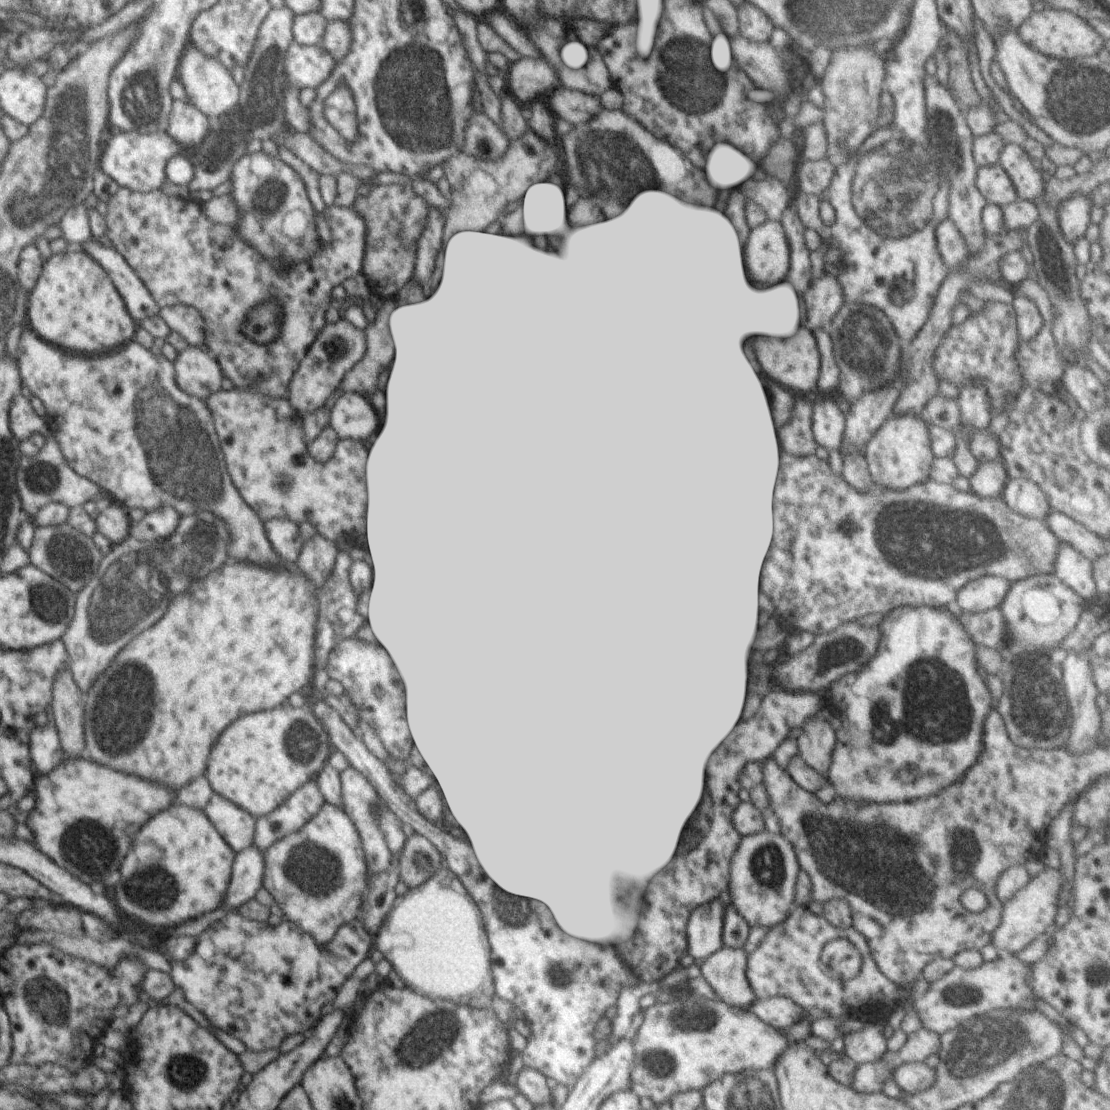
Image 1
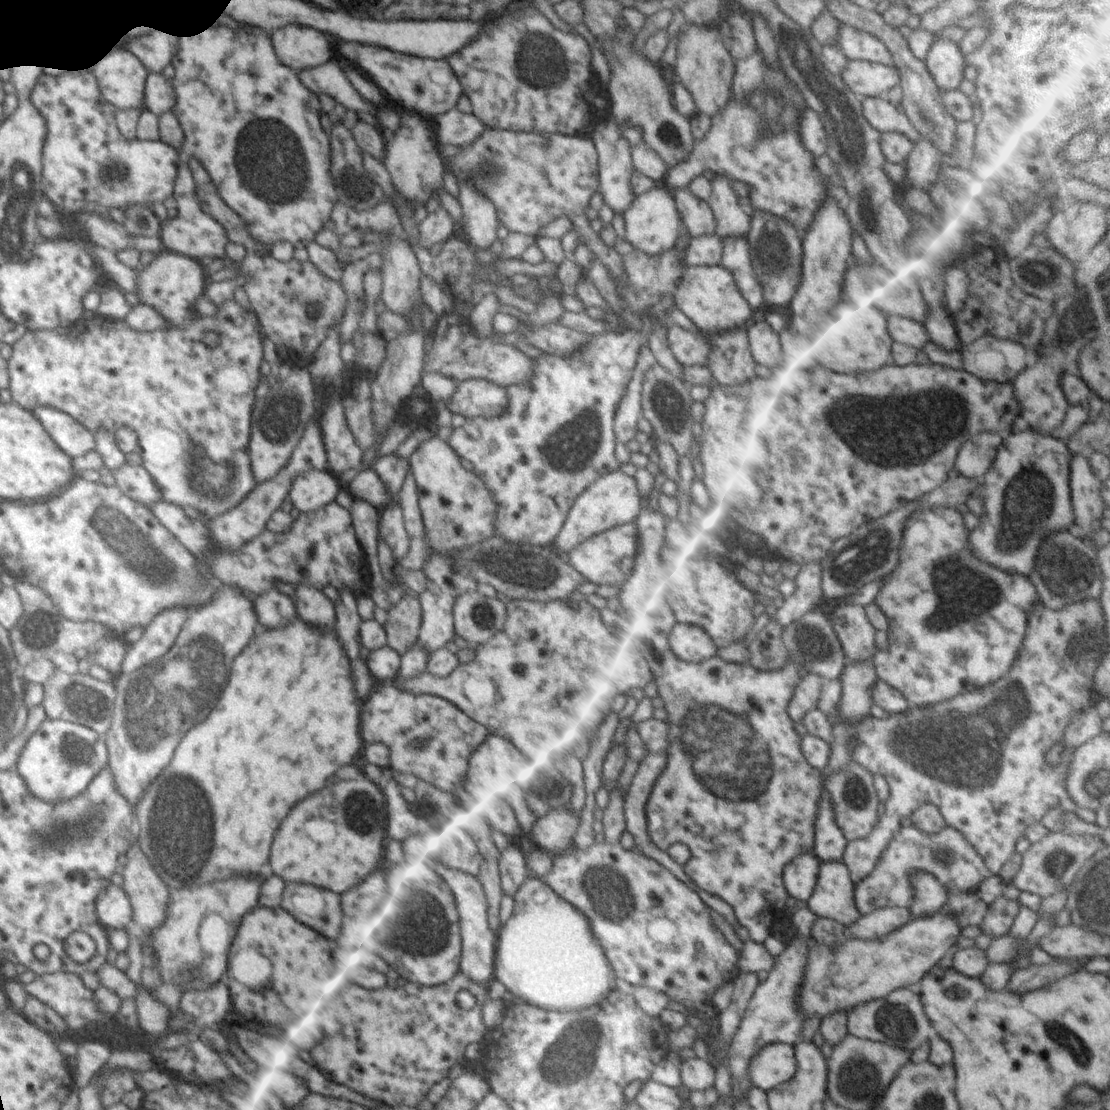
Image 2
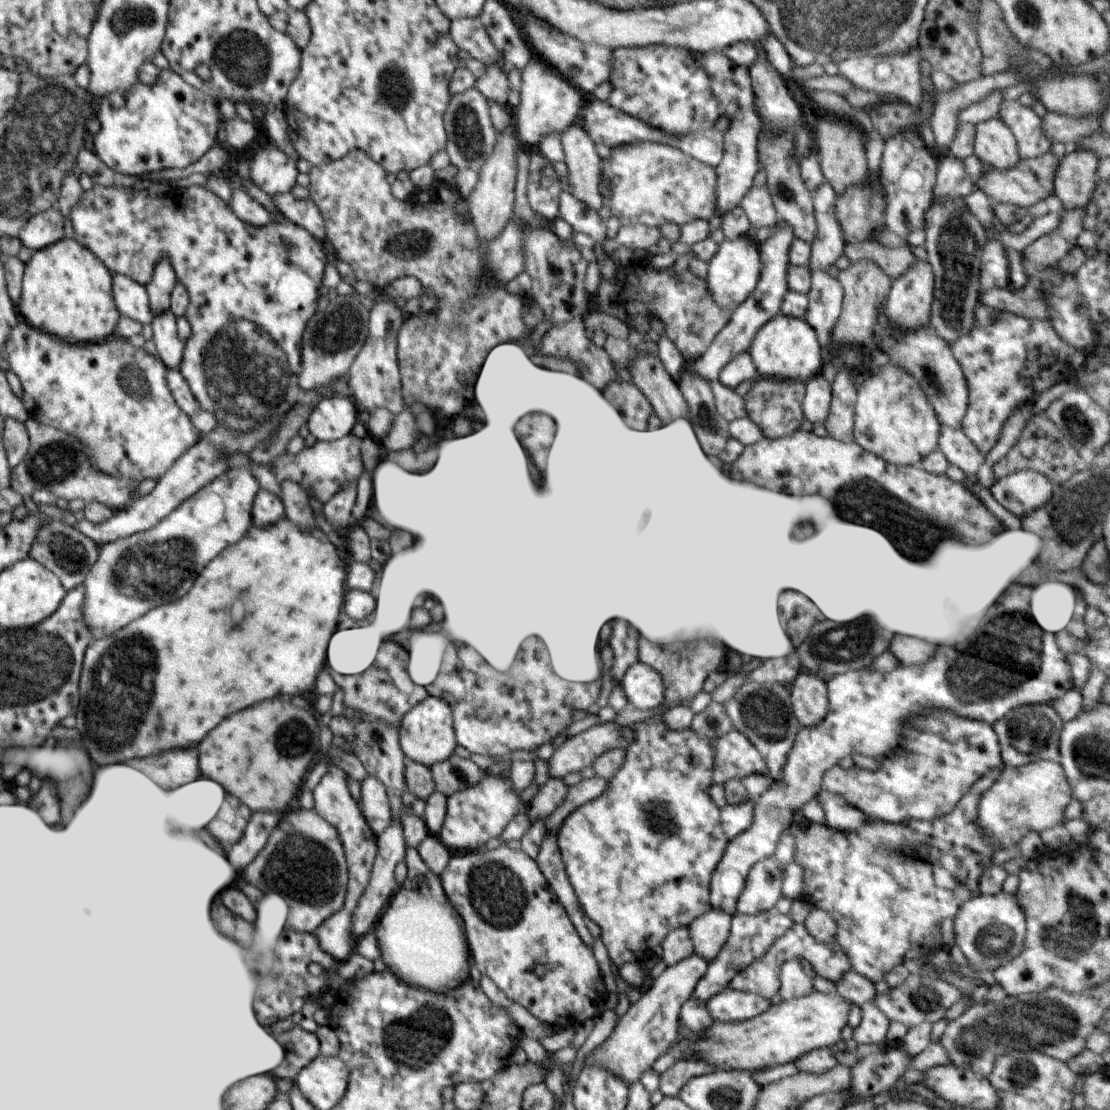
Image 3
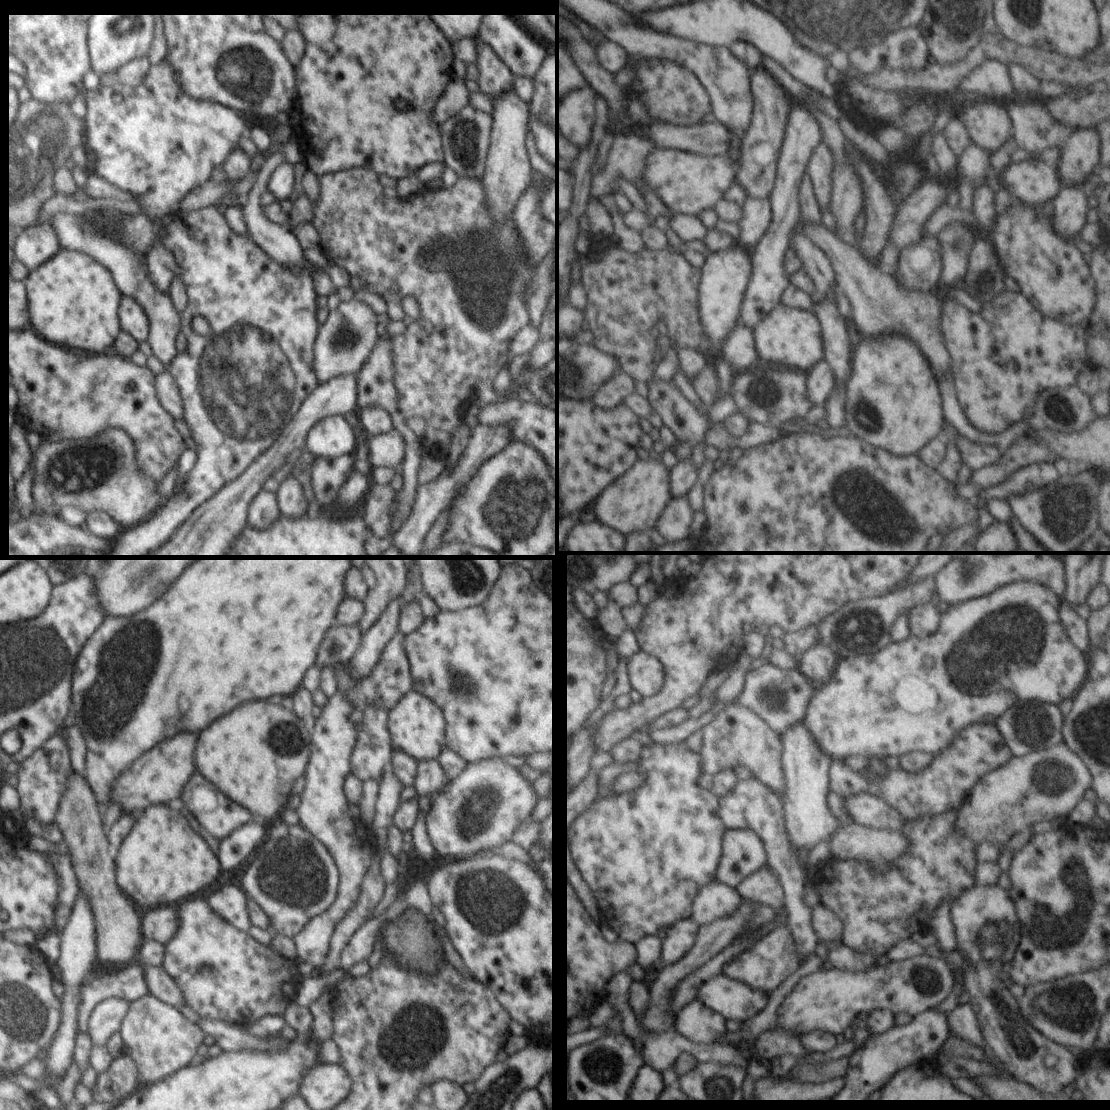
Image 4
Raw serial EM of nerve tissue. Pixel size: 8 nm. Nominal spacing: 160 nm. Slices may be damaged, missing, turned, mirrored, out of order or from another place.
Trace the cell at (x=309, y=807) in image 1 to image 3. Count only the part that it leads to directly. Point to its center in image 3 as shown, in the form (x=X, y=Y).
(x=261, y=826)

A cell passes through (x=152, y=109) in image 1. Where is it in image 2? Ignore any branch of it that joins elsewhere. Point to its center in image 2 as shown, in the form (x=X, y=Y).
(x=5, y=230)

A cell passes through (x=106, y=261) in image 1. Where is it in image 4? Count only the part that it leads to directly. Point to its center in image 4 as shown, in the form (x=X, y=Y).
(x=133, y=319)

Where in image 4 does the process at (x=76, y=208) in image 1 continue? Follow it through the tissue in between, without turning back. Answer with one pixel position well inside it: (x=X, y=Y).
(x=33, y=246)

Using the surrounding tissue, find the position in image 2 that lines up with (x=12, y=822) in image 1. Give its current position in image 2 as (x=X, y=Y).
(x=111, y=974)

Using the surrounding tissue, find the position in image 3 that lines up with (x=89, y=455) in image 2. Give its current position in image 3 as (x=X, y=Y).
(x=143, y=320)

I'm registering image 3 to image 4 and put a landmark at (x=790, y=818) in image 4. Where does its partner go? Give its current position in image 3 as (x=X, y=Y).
(x=779, y=829)

